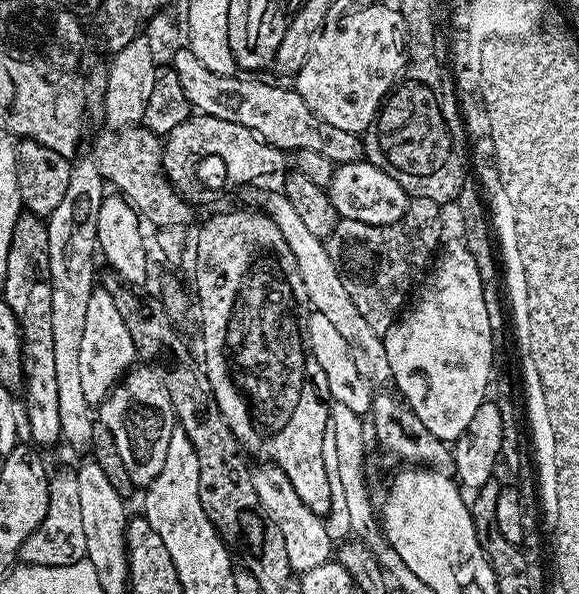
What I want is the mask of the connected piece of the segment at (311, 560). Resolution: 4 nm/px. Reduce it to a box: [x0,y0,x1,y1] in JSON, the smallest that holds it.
[251,466,334,575]

